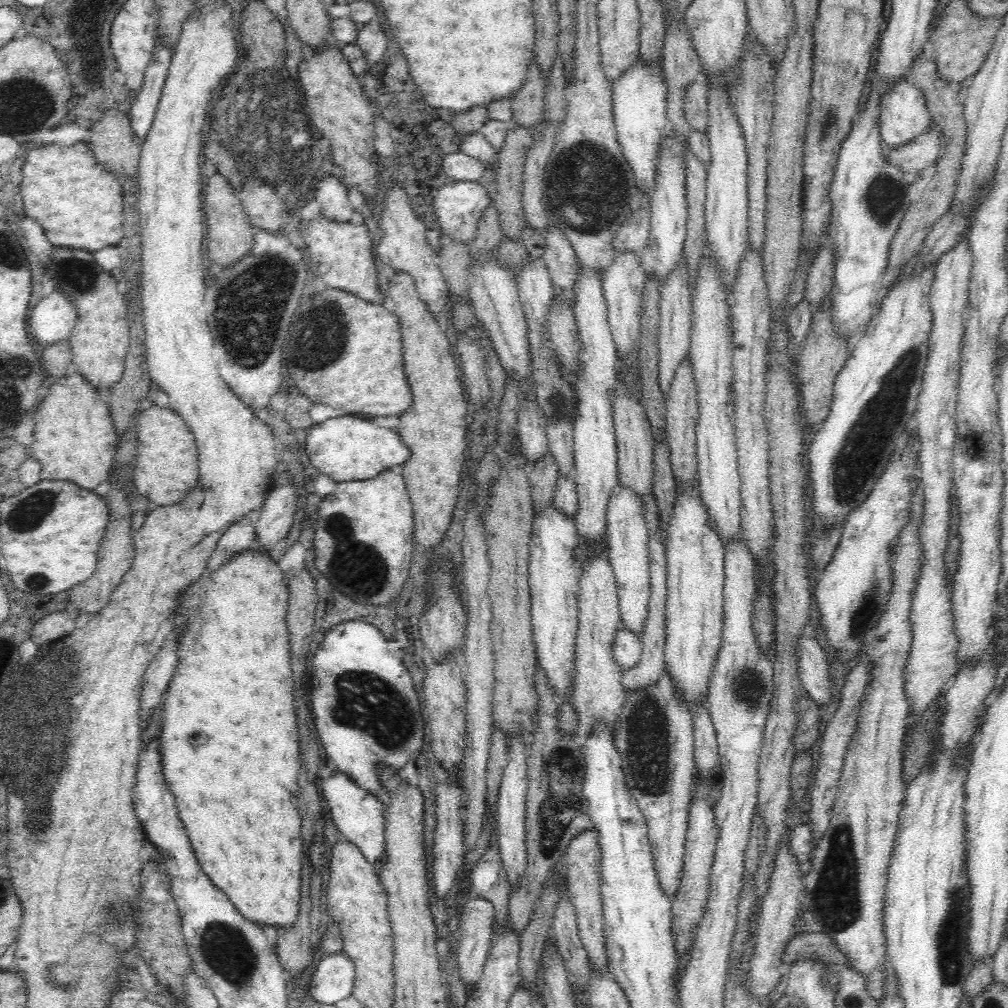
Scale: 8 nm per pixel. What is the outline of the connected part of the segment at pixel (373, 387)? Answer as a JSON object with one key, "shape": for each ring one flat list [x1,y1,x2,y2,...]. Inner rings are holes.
{"shape":[[326,285,320,294,316,294,312,306,304,306,296,313,289,332,288,344,282,350,283,366,294,379,298,391,311,401,370,419,398,416,412,404,412,393,402,360,403,343,399,322,388,302,377,304,358,298,347,290]]}

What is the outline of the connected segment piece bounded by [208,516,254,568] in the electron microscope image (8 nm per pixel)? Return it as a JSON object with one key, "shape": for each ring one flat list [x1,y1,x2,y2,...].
{"shape":[[246,516,244,520,230,526,226,534,222,534,222,538,218,540,216,552,208,560,208,568,216,568,224,564,224,560,228,560,230,556,236,556,236,552,250,548,252,540,254,540,254,522,252,522,252,516]]}

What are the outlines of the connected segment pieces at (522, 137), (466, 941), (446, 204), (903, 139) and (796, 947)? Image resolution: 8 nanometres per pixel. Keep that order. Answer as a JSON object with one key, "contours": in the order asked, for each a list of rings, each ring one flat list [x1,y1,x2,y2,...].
{"contours":[[[510,124,509,130,506,132,504,144,497,153,496,162,496,188,497,194,494,198,494,205,498,208,500,215,500,224,502,227,503,236,521,236,522,224,524,224,525,214,522,206,522,178,525,154,530,148,531,130,524,126]],[[471,897,461,914,457,934,457,961,466,996,474,992,482,976,492,938,494,916,492,903,480,897]],[[447,181,434,200,441,234,468,245,476,236,478,220,489,205,489,190,478,181]],[[900,77,898,81,891,83,891,86,883,91,879,106,881,106,878,108,877,121,879,136,888,146,906,144,906,142,925,134,932,126,923,93,906,77]],[[798,933,788,940,782,954,784,969,794,960,802,958,819,958,830,964,842,964,846,967,844,955,838,953,836,943,824,933]]]}

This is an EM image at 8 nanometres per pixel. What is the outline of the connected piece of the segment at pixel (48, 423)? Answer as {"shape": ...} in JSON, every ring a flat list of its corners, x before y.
{"shape":[[76,371,56,379,56,382,48,388,48,394,36,408,33,417,36,428,32,444,28,447,27,452,30,457,36,458,41,463,42,479,68,480,86,490,94,490,100,482,106,480,115,462,118,437,116,437,111,421,109,405,102,399,99,390,87,381,87,378]]}

